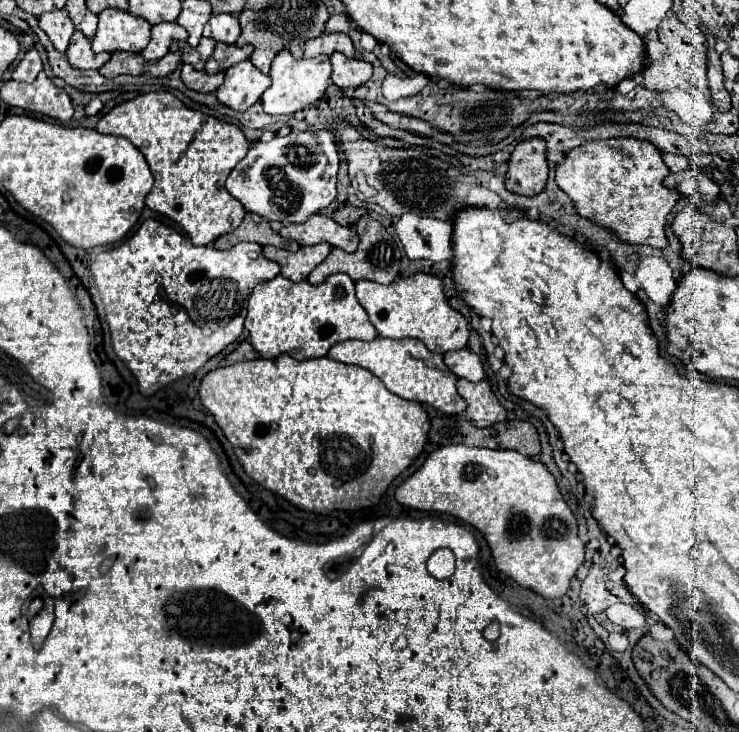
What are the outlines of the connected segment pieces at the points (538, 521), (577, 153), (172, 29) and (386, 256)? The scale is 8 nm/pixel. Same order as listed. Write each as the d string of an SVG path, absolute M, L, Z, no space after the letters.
M443 446L431 452L425 464L395 490L395 498L407 508L445 512L475 526L485 536L497 570L513 578L519 586L541 594L543 598L565 596L571 578L583 564L585 544L577 536L577 520L565 504L555 478L541 462L535 462L515 450Z
M611 138L611 140L595 140L587 142L571 152L567 152L561 166L557 166L555 182L557 186L573 200L579 216L591 220L593 224L611 230L625 244L647 244L659 250L667 248L665 238L665 216L673 210L679 200L677 190L669 190L663 186L663 180L669 176L669 168L665 166L661 152L643 140L627 140L627 138Z
M163 22L151 28L151 42L147 44L147 48L141 52L141 56L145 58L145 62L157 62L161 60L167 52L173 40L187 40L187 30L181 28L177 22Z
M363 214L361 220L355 224L357 228L357 236L359 236L359 248L353 254L347 254L339 248L333 248L331 254L309 274L309 282L311 284L323 284L327 276L331 274L339 274L345 272L351 280L373 280L379 284L391 284L397 276L399 276L399 262L401 262L401 252L397 248L397 244L393 242L391 234L369 214Z

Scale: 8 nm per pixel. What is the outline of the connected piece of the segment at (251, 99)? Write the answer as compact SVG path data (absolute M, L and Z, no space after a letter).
M245 60L225 72L225 82L217 88L215 96L221 104L237 112L245 112L255 102L259 102L269 84L271 78L267 74L261 74L249 60Z

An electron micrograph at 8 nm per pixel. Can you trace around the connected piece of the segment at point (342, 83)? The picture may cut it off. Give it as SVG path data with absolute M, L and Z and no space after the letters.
M339 52L331 56L331 64L333 64L331 80L339 88L359 88L371 78L371 72L373 72L373 66L369 62L363 62L363 60L359 62L355 58L345 58Z

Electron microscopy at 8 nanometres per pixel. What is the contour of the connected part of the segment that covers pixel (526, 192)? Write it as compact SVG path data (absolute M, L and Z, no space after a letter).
M539 138L517 144L505 176L505 186L509 192L521 196L535 196L545 190L549 174L545 152L545 140Z

